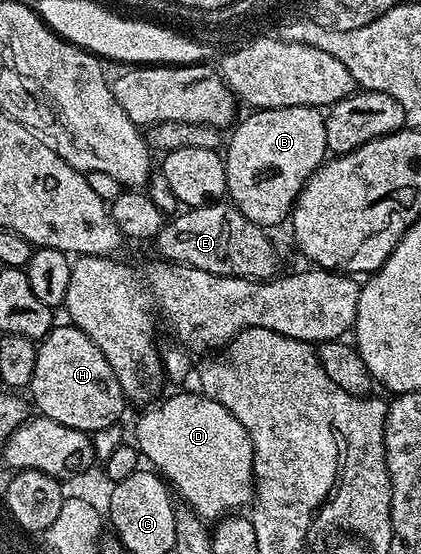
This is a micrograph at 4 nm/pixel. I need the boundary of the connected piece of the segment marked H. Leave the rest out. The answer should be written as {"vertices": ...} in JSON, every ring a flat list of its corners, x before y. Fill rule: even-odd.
{"vertices":[[73,325,67,327,52,326,51,332,37,346,37,365,33,369,33,381,29,388,30,402,44,419,52,419,61,425,69,425,69,429,77,429,94,433,97,429,116,426,123,415,125,396,121,389,121,381,117,381,117,373,109,369,109,361,105,361,105,353,81,333]]}

